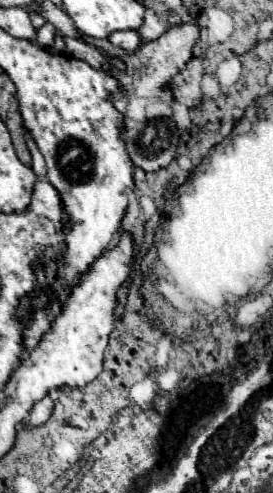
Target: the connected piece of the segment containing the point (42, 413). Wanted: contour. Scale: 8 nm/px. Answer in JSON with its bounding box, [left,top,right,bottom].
[27,395,55,427]

